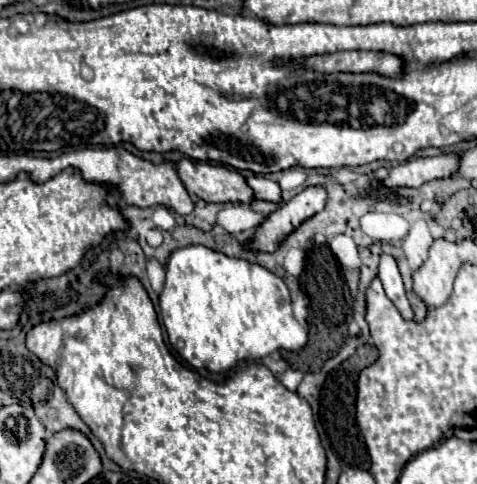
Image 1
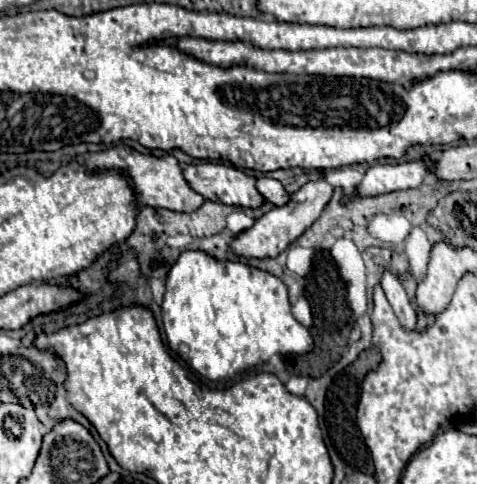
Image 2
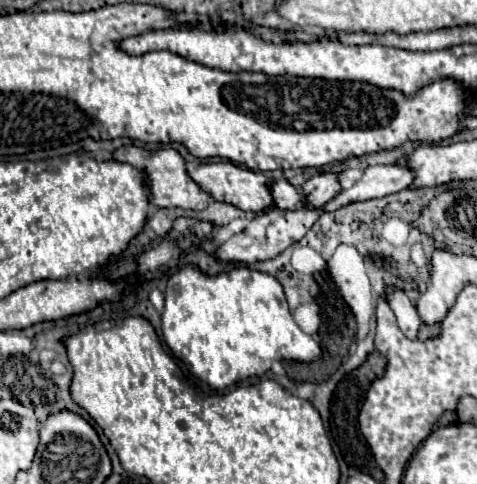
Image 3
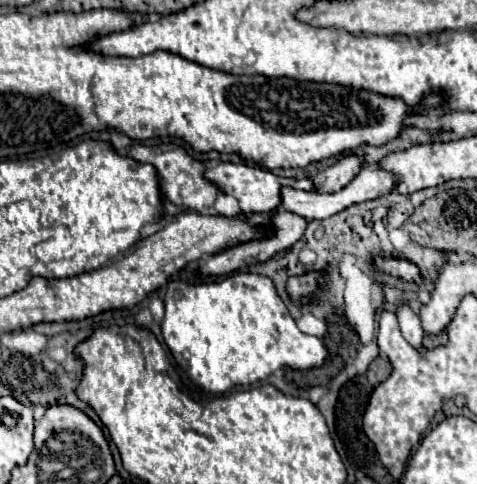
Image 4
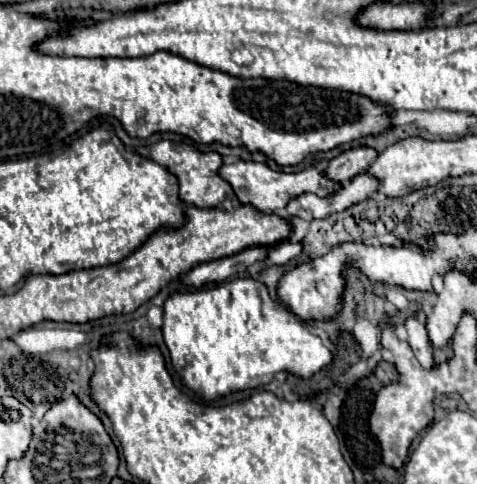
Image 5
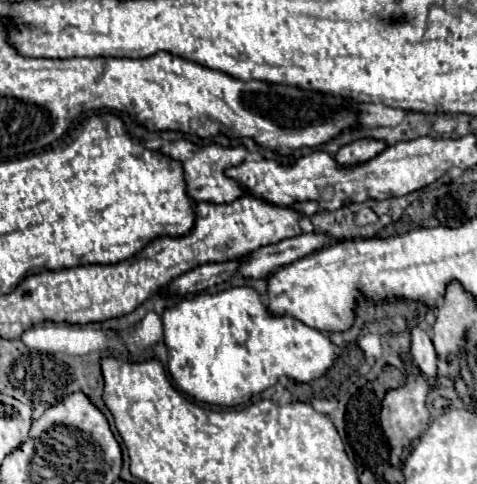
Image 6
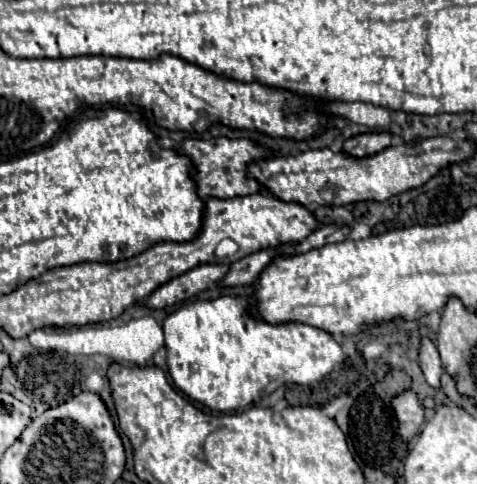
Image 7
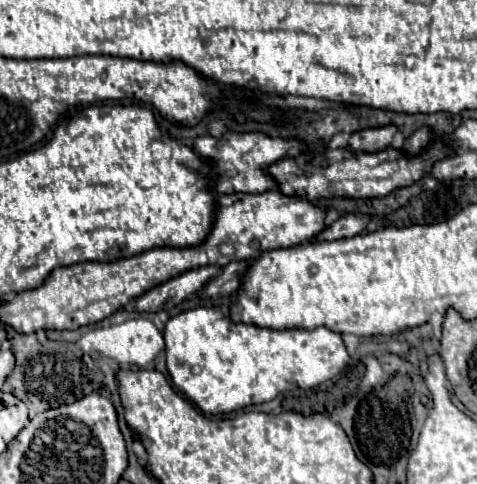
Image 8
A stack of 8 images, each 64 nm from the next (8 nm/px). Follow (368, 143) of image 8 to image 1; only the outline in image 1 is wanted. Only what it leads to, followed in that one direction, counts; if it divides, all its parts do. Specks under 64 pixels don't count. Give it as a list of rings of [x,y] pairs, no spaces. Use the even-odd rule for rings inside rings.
[[[324,186],[304,188],[290,202],[270,212],[256,228],[254,238],[250,242],[244,242],[244,246],[254,252],[276,252],[284,244],[288,234],[292,234],[304,220],[312,218],[324,208],[326,198],[328,194]]]

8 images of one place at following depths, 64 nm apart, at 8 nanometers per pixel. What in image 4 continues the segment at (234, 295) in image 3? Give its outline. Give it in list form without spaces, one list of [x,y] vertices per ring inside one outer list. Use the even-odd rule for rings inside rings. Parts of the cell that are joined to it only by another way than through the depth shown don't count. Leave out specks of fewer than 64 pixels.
[[[238,272],[228,276],[222,282],[214,284],[196,284],[188,286],[182,280],[174,280],[168,284],[164,296],[166,316],[162,320],[164,342],[170,348],[178,366],[188,374],[188,378],[206,392],[224,394],[234,386],[246,386],[266,380],[278,368],[290,366],[294,370],[310,370],[324,364],[328,350],[316,336],[302,334],[290,316],[288,308],[276,294],[276,288],[270,278]]]

